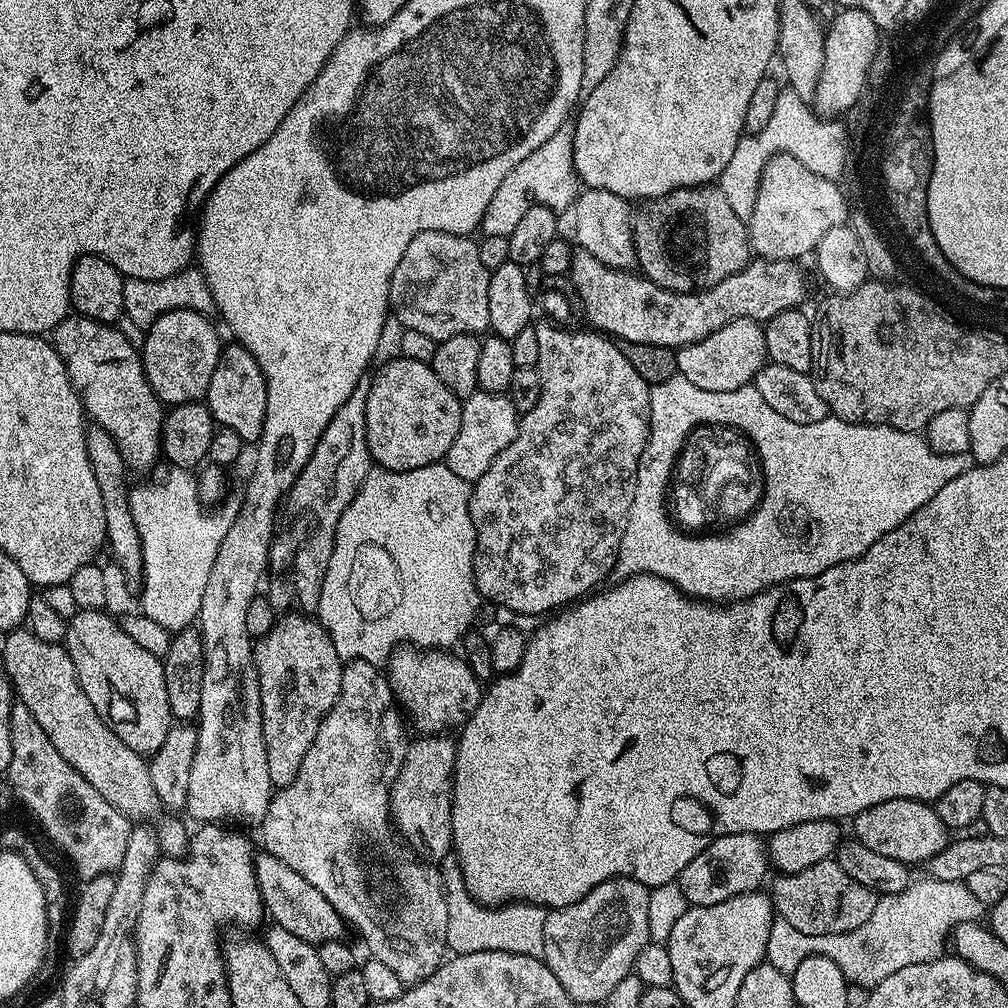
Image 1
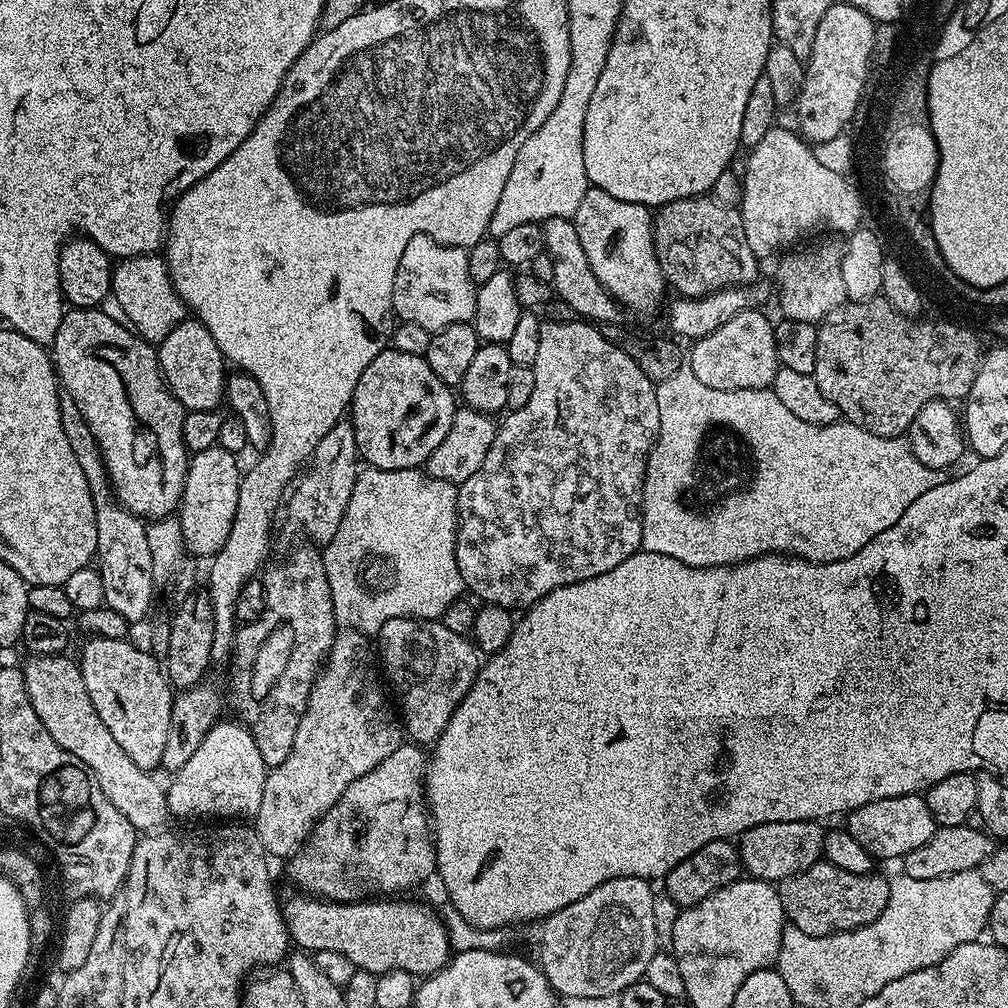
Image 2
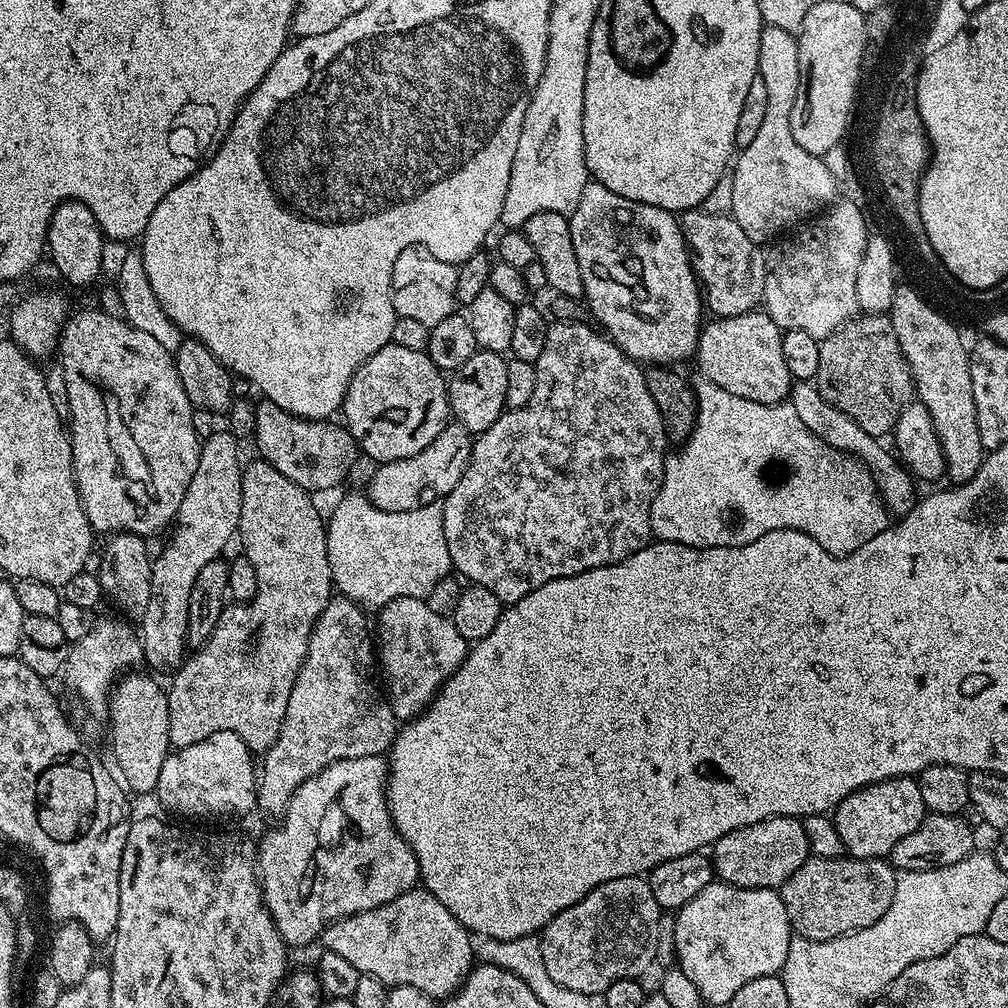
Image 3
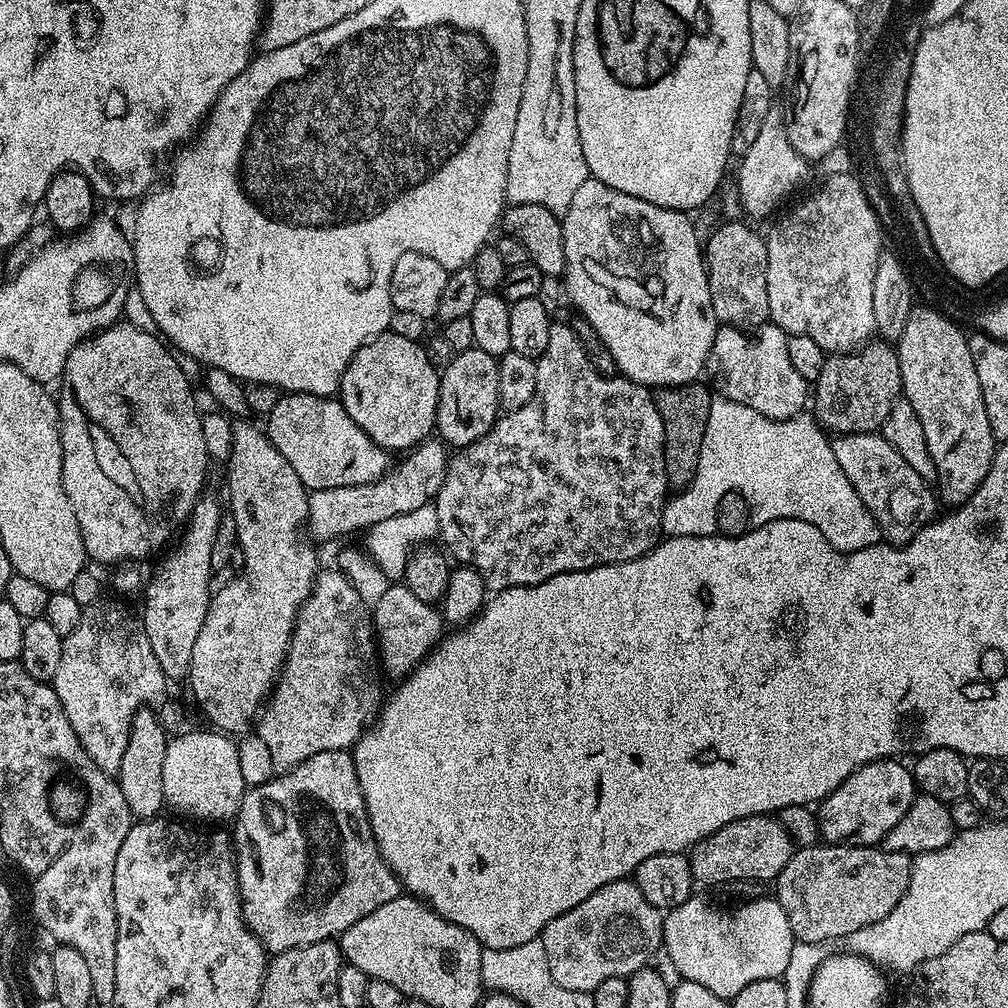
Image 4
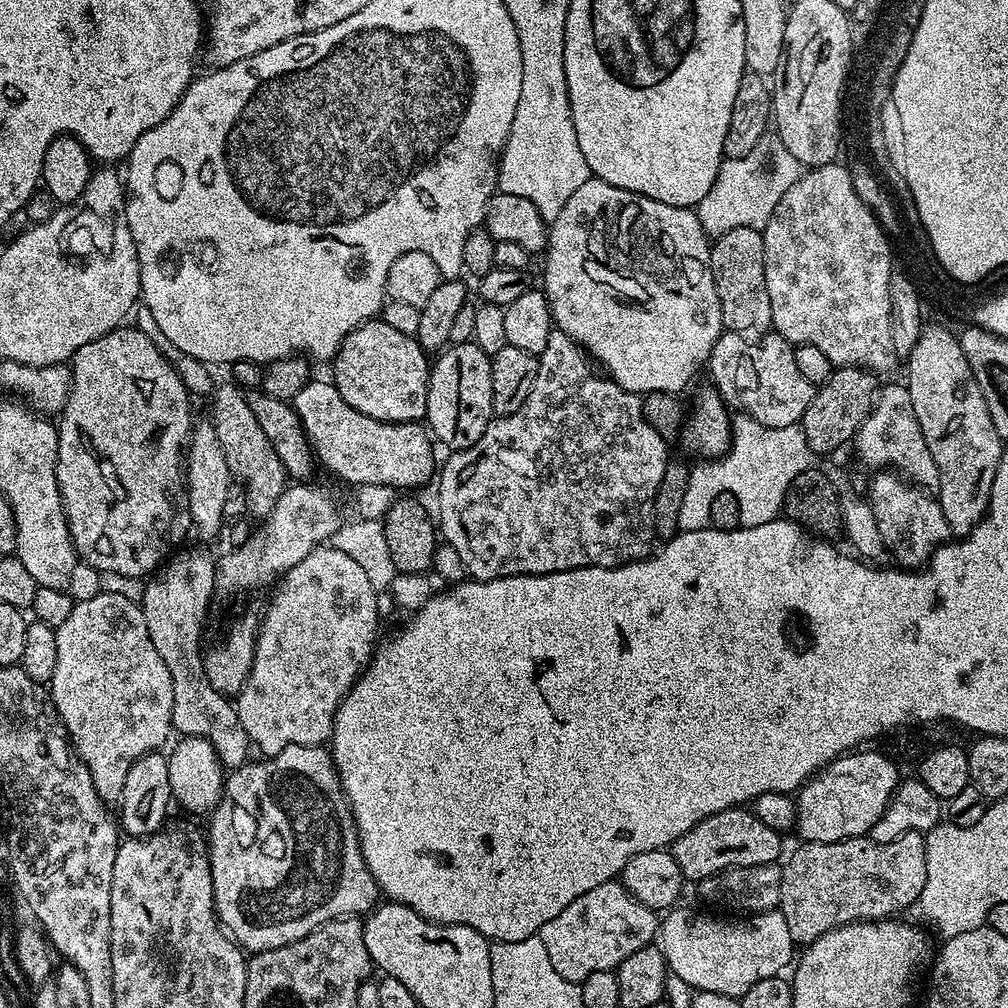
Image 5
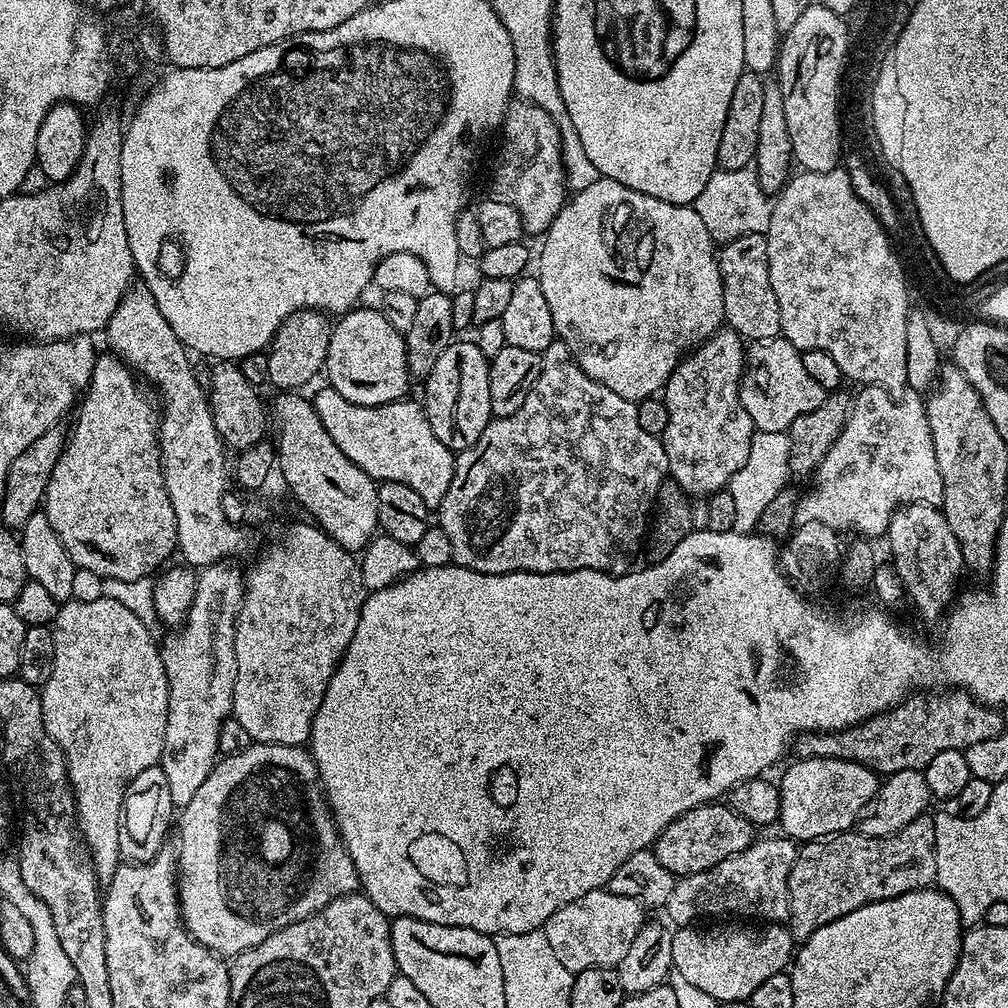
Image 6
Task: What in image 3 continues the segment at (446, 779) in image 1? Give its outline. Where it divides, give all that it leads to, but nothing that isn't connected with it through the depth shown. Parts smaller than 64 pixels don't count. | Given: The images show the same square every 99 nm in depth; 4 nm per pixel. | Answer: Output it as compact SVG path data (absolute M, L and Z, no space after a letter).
M383 755L363 756L362 758L346 758L326 766L318 774L306 778L298 790L290 798L286 806L283 819L279 821L277 828L272 828L264 837L258 840L258 883L264 897L264 905L268 907L268 913L274 918L278 930L282 934L284 943L289 949L304 948L307 944L316 944L320 939L320 933L325 928L336 923L337 920L345 920L348 916L362 914L366 910L374 910L378 906L386 906L386 902L394 902L402 894L406 894L410 889L417 887L421 883L420 867L418 858L414 854L412 847L404 841L398 834L394 826L392 816L388 813L388 798L386 795L386 785L388 783L389 761Z

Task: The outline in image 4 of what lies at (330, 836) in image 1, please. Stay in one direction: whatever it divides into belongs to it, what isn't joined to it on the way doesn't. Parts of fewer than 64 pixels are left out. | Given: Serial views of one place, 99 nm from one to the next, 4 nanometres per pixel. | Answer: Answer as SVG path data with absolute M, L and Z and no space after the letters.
M340 570L321 571L312 585L312 592L296 615L292 631L292 645L284 667L280 669L276 683L258 717L260 740L272 759L277 773L289 772L294 766L322 754L322 750L351 749L366 729L380 715L380 676L377 640L373 631L373 613L363 604L352 582Z

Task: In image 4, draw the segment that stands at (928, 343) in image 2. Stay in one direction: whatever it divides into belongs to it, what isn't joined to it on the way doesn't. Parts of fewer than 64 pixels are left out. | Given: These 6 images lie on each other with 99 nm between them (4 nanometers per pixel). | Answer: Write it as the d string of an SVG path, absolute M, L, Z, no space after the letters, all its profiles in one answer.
M869 342L853 351L832 354L822 366L822 374L814 382L815 419L821 428L832 434L845 432L874 432L883 429L890 410L901 395L902 374L898 366L896 349L888 342Z

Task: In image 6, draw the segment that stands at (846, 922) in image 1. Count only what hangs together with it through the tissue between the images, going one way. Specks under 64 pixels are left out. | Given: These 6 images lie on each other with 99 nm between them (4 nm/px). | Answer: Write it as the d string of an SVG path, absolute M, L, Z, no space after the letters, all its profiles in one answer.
M928 814L914 818L910 826L882 838L862 836L859 831L849 830L839 832L837 836L825 836L822 840L807 841L797 851L788 879L788 933L793 941L802 942L810 938L814 930L850 914L850 910L858 910L867 904L898 898L907 892L929 887L935 879L934 822Z

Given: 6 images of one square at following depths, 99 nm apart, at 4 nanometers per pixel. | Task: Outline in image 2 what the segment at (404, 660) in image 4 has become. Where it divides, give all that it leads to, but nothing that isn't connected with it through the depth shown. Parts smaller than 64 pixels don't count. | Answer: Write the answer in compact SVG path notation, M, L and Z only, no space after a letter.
M396 617L388 620L380 628L378 641L380 641L378 656L379 659L380 656L382 658L380 664L384 678L393 696L397 713L401 717L401 727L405 735L413 743L422 746L435 743L437 737L448 724L454 710L476 680L482 663L478 649L469 637L456 634L456 632L446 628L440 620L421 620L409 617Z

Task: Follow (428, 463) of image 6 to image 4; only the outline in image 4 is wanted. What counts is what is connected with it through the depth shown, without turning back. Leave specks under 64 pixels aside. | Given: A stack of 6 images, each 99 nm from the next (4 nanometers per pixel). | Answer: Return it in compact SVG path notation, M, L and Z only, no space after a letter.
M305 392L281 395L266 417L266 424L266 435L278 454L294 466L294 474L312 492L369 484L381 480L390 467L389 453L357 426L344 405L332 396L307 396Z

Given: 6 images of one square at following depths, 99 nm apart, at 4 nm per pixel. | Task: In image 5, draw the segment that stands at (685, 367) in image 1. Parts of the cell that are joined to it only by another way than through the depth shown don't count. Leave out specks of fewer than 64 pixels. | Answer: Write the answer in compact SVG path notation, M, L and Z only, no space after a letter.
M725 330L718 342L714 342L714 350L710 354L706 365L707 371L712 371L711 383L714 385L724 403L733 409L739 410L743 415L753 416L762 426L790 426L800 424L806 414L806 406L812 404L814 385L806 382L806 377L798 371L798 365L794 362L795 347L789 344L779 334L769 334L759 342L753 342L742 338L738 334Z

